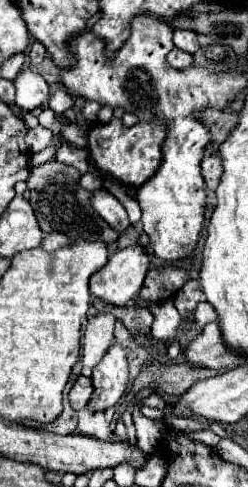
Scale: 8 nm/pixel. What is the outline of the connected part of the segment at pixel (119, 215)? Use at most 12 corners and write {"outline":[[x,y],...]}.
{"outline":[[106,189],[92,207],[118,233],[130,227],[124,205]]}

